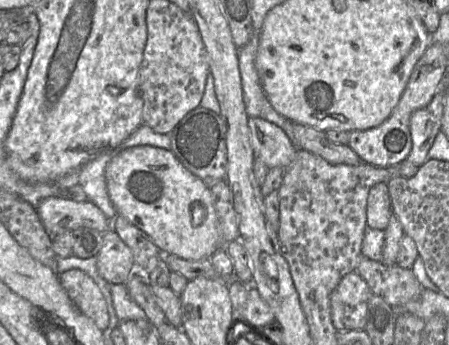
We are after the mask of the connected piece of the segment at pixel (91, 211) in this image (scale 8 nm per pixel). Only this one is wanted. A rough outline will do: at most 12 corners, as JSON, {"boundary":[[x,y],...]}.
{"boundary":[[47,197],[36,207],[51,238],[109,218],[91,201]]}

